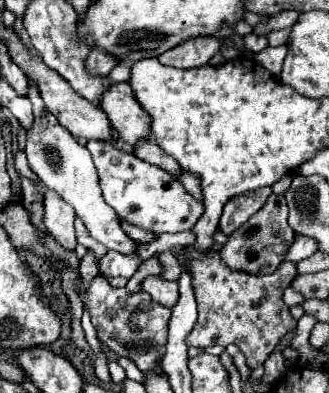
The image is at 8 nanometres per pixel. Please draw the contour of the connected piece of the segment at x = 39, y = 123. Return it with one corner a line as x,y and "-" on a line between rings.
30,82
28,98
34,104
34,126
28,130
28,140
26,140
26,156
32,172
76,210
76,216
84,220
92,238
102,242
108,250
132,254
136,250
136,242
132,242
124,234
124,230
120,228
118,214
114,214
114,210
106,206
90,152
82,144
78,144
76,138
66,128
62,128
52,114
46,114
42,98
38,98
38,90
32,82

